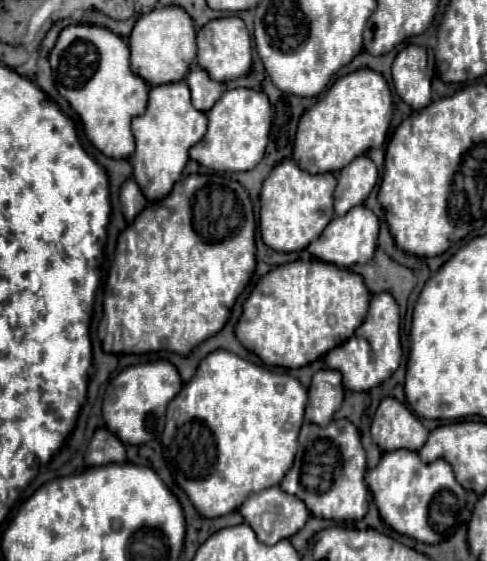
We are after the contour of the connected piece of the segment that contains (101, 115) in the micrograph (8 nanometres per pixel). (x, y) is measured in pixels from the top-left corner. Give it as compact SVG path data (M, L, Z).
M75 24L65 28L49 54L59 94L81 116L91 144L111 158L129 158L135 152L131 120L143 114L149 86L129 66L127 42L107 28Z

